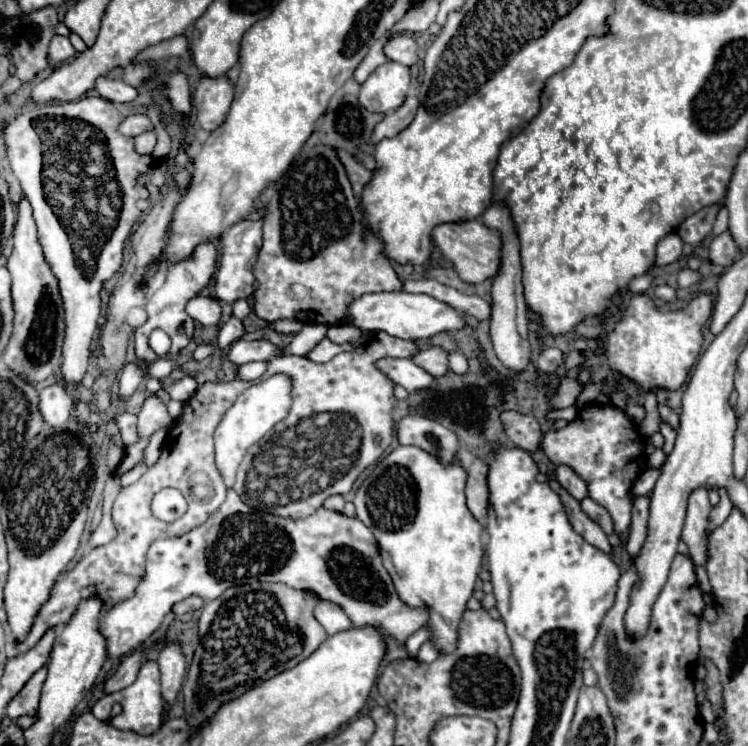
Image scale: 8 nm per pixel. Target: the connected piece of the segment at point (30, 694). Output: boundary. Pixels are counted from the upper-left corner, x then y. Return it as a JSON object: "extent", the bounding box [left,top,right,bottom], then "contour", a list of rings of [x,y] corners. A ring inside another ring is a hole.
{"extent":[6,665,46,719],"contour":[[[46,665],[42,669],[38,669],[30,681],[22,687],[22,691],[8,703],[6,707],[6,715],[10,719],[16,719],[20,715],[34,715],[36,709],[38,709],[38,699],[40,699],[40,689],[42,689],[42,683],[46,679]]]}

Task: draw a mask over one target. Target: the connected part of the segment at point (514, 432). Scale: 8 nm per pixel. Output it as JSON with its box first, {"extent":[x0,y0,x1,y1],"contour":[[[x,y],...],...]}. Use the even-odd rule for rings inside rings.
{"extent":[506,415,542,451],"contour":[[[510,415],[510,427],[506,427],[510,441],[526,451],[536,451],[540,447],[542,429],[532,415]]]}

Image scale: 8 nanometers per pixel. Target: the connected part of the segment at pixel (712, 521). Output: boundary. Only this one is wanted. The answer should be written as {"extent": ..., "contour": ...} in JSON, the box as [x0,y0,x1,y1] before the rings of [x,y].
{"extent":[706,489,732,535],"contour":[[[720,489],[718,493],[720,493],[720,503],[718,503],[718,505],[712,509],[712,513],[710,513],[708,527],[706,527],[706,533],[708,533],[708,535],[710,535],[716,527],[720,527],[720,525],[726,521],[726,517],[730,515],[730,511],[732,511],[732,503],[730,503],[726,491]]]}

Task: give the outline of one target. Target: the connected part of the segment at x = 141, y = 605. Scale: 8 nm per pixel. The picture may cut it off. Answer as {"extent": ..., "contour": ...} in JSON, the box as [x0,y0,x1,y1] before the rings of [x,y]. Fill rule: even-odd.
{"extent":[98,503,428,659],"contour":[[[222,503],[220,509],[208,519],[208,523],[182,535],[182,539],[158,539],[152,543],[146,559],[146,573],[134,597],[118,603],[102,615],[98,631],[106,639],[108,657],[118,659],[146,643],[158,631],[162,619],[170,613],[174,603],[190,595],[212,601],[222,595],[222,591],[234,585],[250,583],[250,579],[282,581],[294,589],[314,591],[320,599],[338,603],[354,623],[354,627],[380,627],[388,637],[396,639],[398,643],[404,643],[414,631],[428,623],[426,609],[412,609],[398,597],[392,579],[382,565],[374,535],[370,535],[370,529],[356,517],[346,517],[342,513],[320,507],[314,515],[294,521],[256,511],[244,503]]]}

